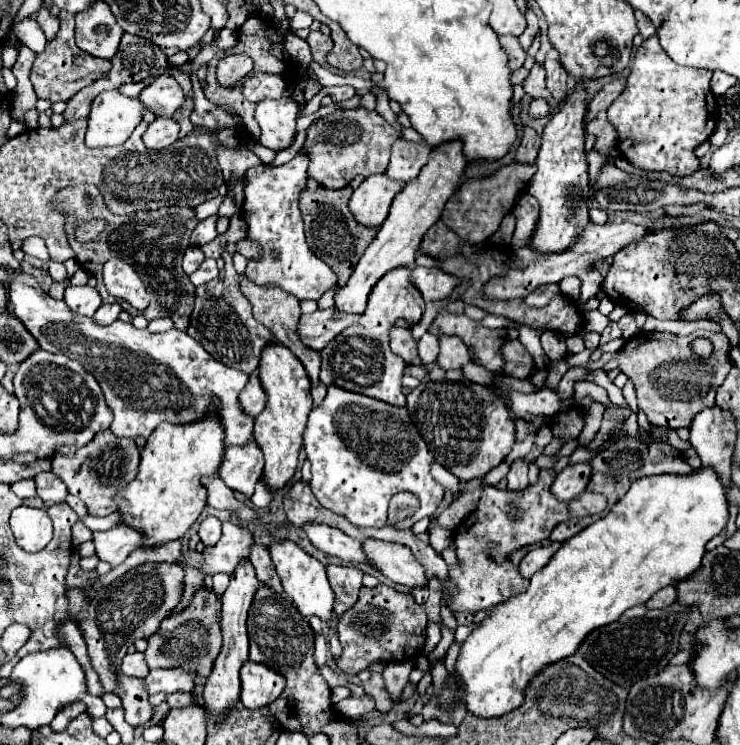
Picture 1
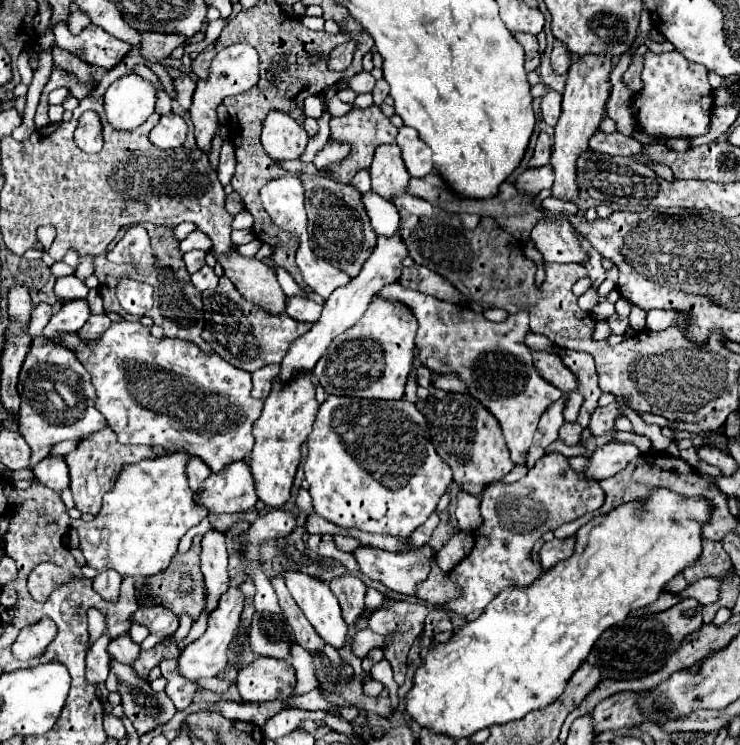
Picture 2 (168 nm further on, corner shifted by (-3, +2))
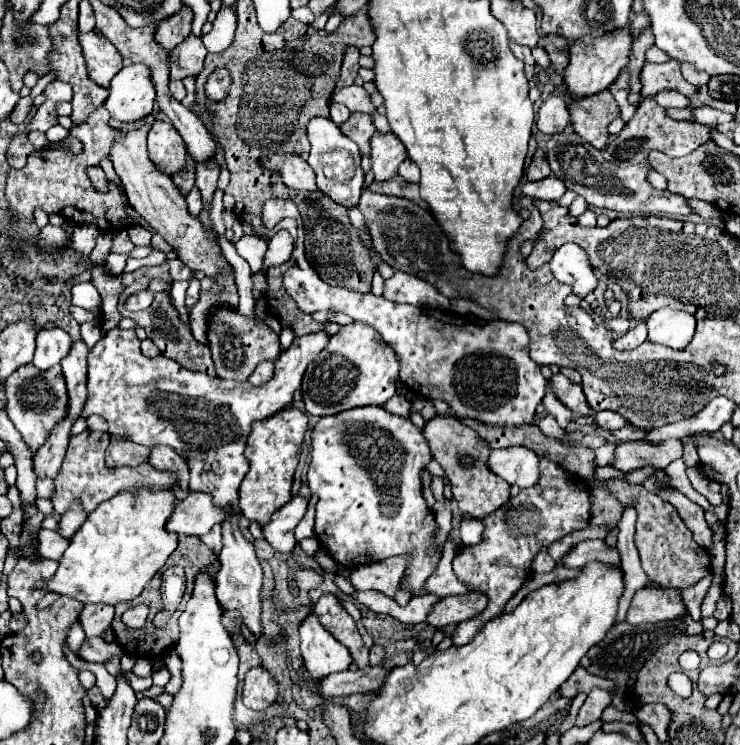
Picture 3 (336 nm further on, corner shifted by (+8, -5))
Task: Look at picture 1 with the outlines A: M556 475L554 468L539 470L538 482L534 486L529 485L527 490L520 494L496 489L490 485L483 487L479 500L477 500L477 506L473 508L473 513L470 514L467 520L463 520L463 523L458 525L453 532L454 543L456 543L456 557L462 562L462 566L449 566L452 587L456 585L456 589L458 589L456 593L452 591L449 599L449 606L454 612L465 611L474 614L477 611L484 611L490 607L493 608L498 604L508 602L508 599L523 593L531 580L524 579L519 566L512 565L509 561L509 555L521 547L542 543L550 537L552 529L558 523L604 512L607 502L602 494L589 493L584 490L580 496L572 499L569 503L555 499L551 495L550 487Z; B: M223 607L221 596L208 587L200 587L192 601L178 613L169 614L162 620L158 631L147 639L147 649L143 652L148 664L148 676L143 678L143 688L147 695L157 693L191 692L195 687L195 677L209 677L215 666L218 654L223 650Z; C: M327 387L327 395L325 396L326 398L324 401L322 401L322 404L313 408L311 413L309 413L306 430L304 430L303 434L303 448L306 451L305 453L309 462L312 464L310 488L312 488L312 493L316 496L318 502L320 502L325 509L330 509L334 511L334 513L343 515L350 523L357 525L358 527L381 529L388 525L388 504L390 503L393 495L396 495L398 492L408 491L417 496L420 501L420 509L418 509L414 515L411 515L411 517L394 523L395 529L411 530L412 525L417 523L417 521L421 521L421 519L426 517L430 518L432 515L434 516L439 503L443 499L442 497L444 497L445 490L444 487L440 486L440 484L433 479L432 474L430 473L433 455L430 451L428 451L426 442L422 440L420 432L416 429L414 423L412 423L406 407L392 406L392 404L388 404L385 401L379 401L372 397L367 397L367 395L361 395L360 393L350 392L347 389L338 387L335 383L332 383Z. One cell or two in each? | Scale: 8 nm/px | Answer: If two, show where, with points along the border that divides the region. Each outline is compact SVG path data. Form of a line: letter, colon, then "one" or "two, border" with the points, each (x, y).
A: one
B: two, border (149, 670), (152, 668), (179, 667), (195, 676)
C: one

